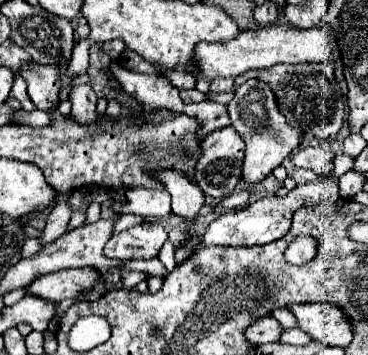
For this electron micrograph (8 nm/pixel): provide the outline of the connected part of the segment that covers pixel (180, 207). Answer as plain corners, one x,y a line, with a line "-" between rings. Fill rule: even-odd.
150,170
150,176
162,182
164,190
172,196
172,212
184,216
184,220
194,220
198,210
204,206
204,194
198,190
192,178
178,174
178,170

